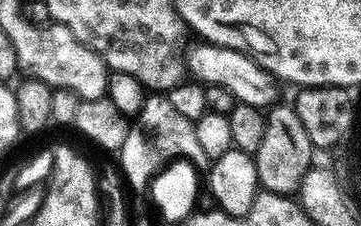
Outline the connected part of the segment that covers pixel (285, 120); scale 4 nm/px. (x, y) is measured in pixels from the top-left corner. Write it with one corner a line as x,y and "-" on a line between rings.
280,101
274,104
265,116
264,137
254,153
259,186
264,191
294,196
301,183
305,181
305,175
312,169
311,158
317,155
317,148
309,141
309,133
305,133
305,125
301,125
301,117
297,117
290,102

